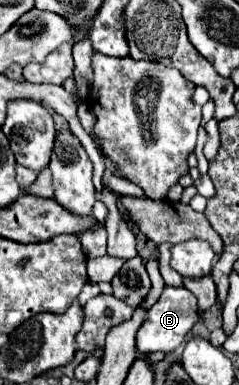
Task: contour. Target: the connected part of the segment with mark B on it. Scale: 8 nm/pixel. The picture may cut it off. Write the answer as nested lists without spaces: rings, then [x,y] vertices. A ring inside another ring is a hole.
[[[165,285],[163,295],[159,301],[149,309],[143,325],[137,331],[137,349],[143,353],[153,353],[153,351],[175,351],[187,337],[187,333],[193,329],[193,325],[199,321],[199,307],[197,307],[197,297],[183,289],[183,287],[169,287]]]

